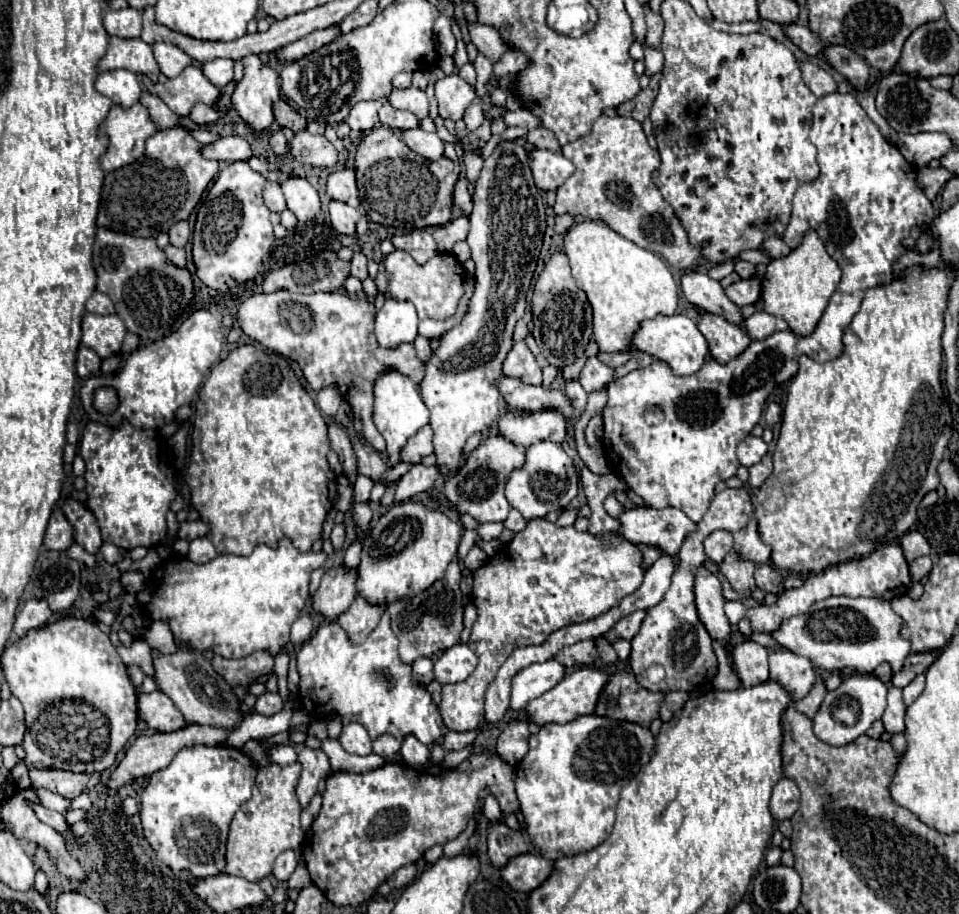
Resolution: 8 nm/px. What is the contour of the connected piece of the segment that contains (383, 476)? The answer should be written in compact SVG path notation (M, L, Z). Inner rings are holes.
M352 438L352 446L358 458L358 474L368 476L374 482L382 482L388 486L392 482L398 482L410 470L410 464L406 462L400 462L398 466L388 468L382 456L376 450L372 450L368 444L364 444L364 440L360 438Z

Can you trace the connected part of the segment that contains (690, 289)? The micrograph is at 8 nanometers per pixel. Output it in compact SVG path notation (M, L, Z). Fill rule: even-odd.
M686 272L682 276L682 292L684 292L686 300L692 302L694 306L698 306L706 312L718 314L740 328L744 326L744 316L740 314L740 308L734 306L734 302L730 302L726 298L720 282L712 280L708 274Z

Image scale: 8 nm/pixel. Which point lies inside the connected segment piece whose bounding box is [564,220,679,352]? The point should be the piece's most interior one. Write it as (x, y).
(625, 284)

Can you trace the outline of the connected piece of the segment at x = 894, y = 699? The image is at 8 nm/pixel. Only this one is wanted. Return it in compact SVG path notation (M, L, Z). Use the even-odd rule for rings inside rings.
M892 686L888 690L888 706L886 706L886 712L882 716L886 732L890 732L890 734L904 732L904 716L906 716L906 706L902 700L902 690Z

